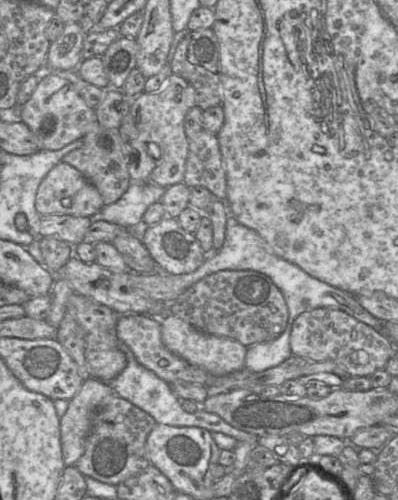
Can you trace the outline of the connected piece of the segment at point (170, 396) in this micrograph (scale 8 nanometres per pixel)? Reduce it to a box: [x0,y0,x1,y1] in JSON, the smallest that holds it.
[108,341,259,445]

